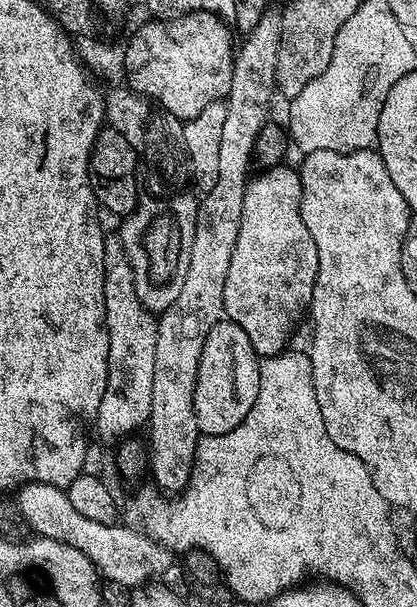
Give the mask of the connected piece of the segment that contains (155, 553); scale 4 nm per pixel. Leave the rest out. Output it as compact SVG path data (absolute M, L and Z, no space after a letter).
M28 482L17 491L17 494L17 513L25 525L27 522L34 529L31 531L37 537L60 540L71 548L84 552L84 556L92 560L99 575L107 582L142 588L161 579L158 577L170 566L172 554L165 546L153 542L141 529L133 530L130 526L115 523L100 524L99 521L88 520L83 513L75 509L63 487L43 482Z

